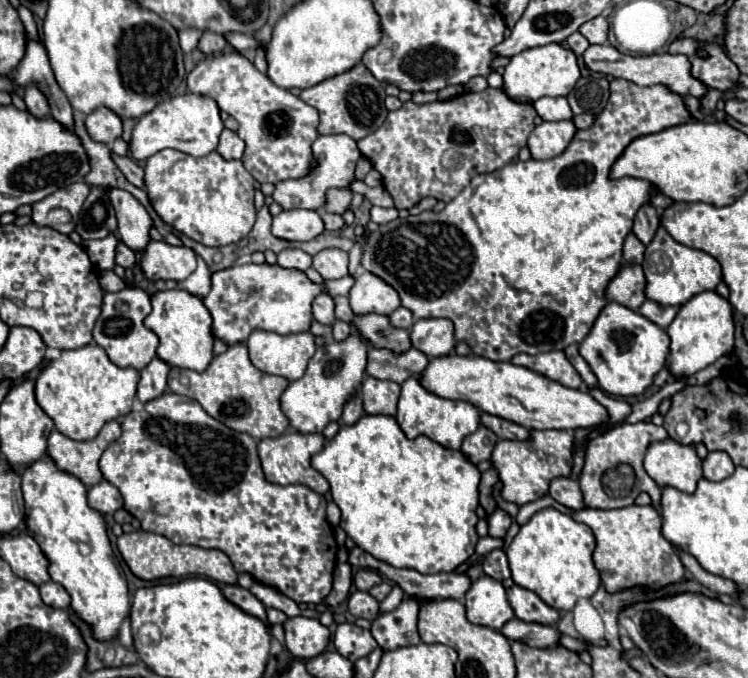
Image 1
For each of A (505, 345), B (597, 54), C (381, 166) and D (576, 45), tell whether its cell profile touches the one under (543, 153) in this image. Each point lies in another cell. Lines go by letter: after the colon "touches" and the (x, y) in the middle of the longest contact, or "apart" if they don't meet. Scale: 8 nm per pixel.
A: touches (559, 153)
B: apart
C: touches (528, 135)
D: apart

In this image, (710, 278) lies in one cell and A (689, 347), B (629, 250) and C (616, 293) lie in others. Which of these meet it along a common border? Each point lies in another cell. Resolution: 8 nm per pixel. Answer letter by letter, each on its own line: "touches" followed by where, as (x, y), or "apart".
A: touches (694, 295)
B: touches (644, 254)
C: touches (645, 281)

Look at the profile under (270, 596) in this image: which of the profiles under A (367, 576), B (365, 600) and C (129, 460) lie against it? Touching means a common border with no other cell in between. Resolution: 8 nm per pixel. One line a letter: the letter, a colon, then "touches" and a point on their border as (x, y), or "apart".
A: apart
B: apart
C: touches (277, 589)

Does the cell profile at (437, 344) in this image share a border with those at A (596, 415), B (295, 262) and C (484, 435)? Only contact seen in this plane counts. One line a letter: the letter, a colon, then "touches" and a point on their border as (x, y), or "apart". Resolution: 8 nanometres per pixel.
A: touches (443, 355)
B: apart
C: apart

